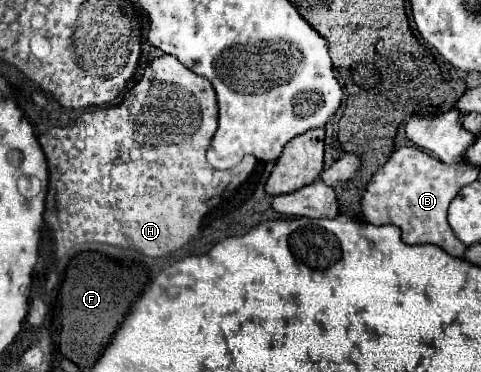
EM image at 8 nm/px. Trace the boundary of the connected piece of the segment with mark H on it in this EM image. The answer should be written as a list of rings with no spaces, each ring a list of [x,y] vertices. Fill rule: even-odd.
[[[162,55],[162,57],[154,59],[144,69],[142,77],[126,93],[126,97],[122,99],[120,105],[114,105],[110,109],[96,109],[94,113],[82,113],[76,119],[74,125],[70,125],[70,127],[54,127],[48,133],[44,133],[40,137],[40,143],[44,147],[44,153],[48,157],[48,167],[50,167],[50,187],[48,187],[48,195],[46,195],[44,221],[46,221],[46,227],[52,231],[52,241],[54,241],[54,247],[56,247],[56,253],[58,253],[56,257],[66,255],[68,249],[72,249],[74,245],[82,245],[82,243],[102,243],[102,245],[112,245],[112,247],[120,247],[120,249],[132,249],[132,251],[138,251],[138,253],[148,255],[148,257],[162,257],[162,255],[174,253],[184,243],[188,243],[192,237],[196,237],[198,231],[200,231],[204,215],[210,211],[210,201],[216,199],[216,197],[220,197],[234,181],[242,183],[252,173],[252,169],[256,165],[256,157],[254,157],[252,163],[240,165],[240,167],[234,167],[234,169],[228,169],[228,171],[218,171],[212,165],[208,165],[208,161],[206,161],[206,149],[208,149],[210,139],[214,137],[217,127],[218,103],[216,93],[212,89],[210,81],[204,79],[204,77],[200,77],[200,75],[196,75],[196,73],[192,73],[190,69],[186,69],[172,55]]]

